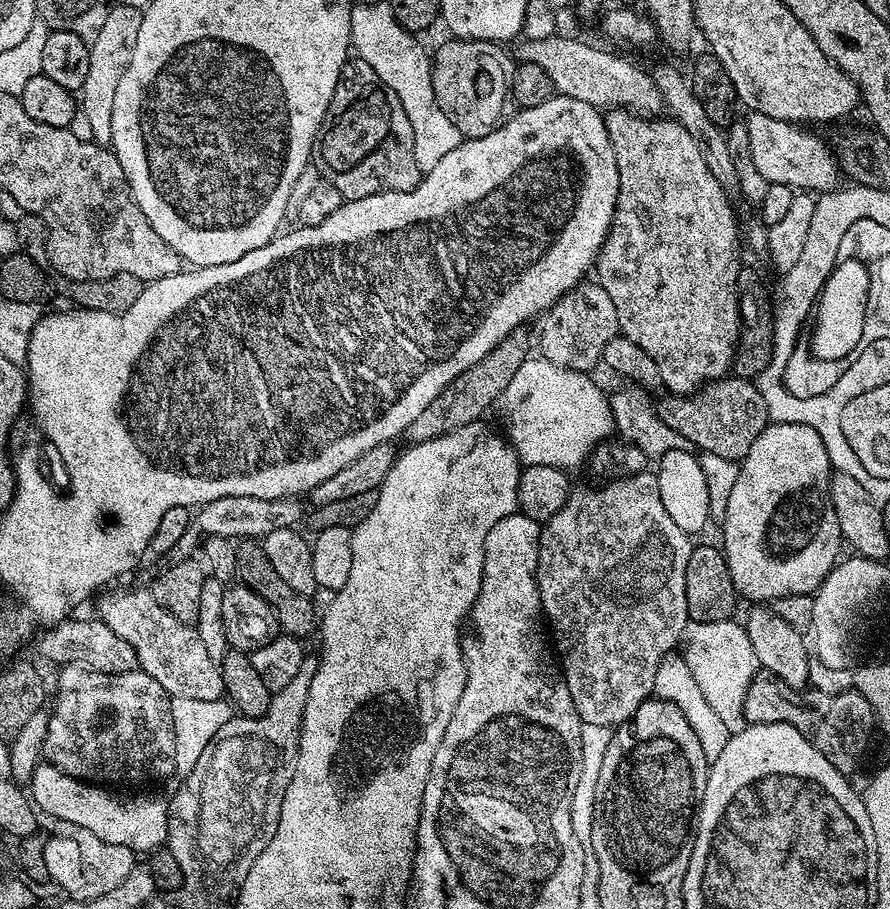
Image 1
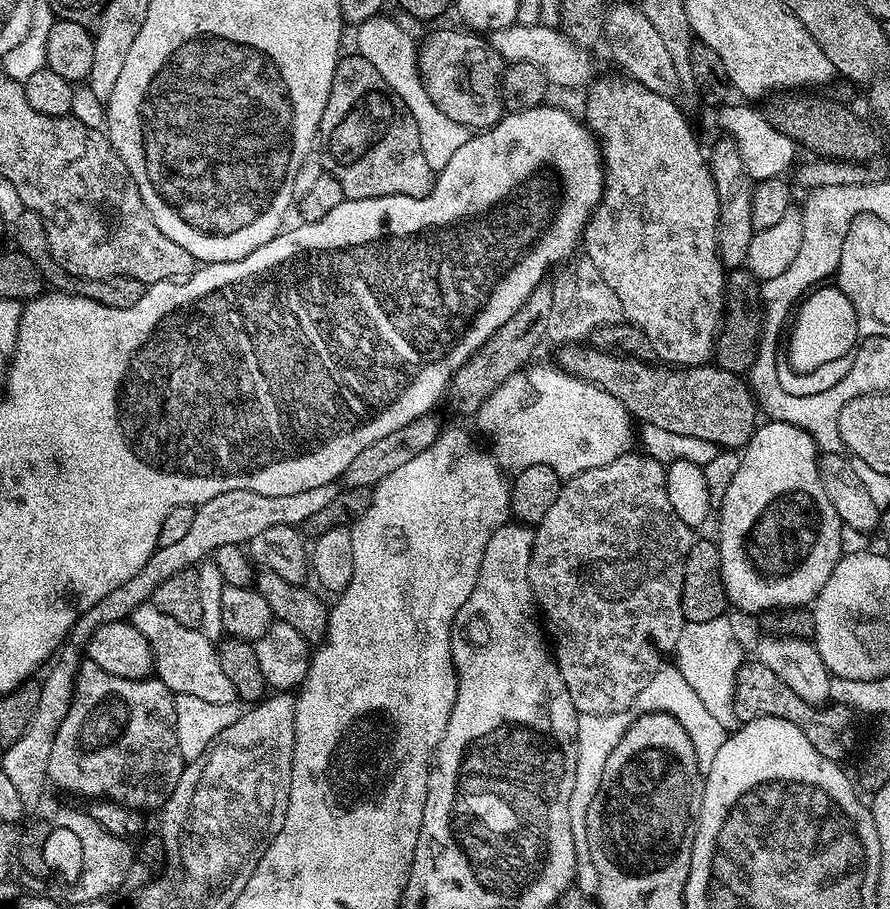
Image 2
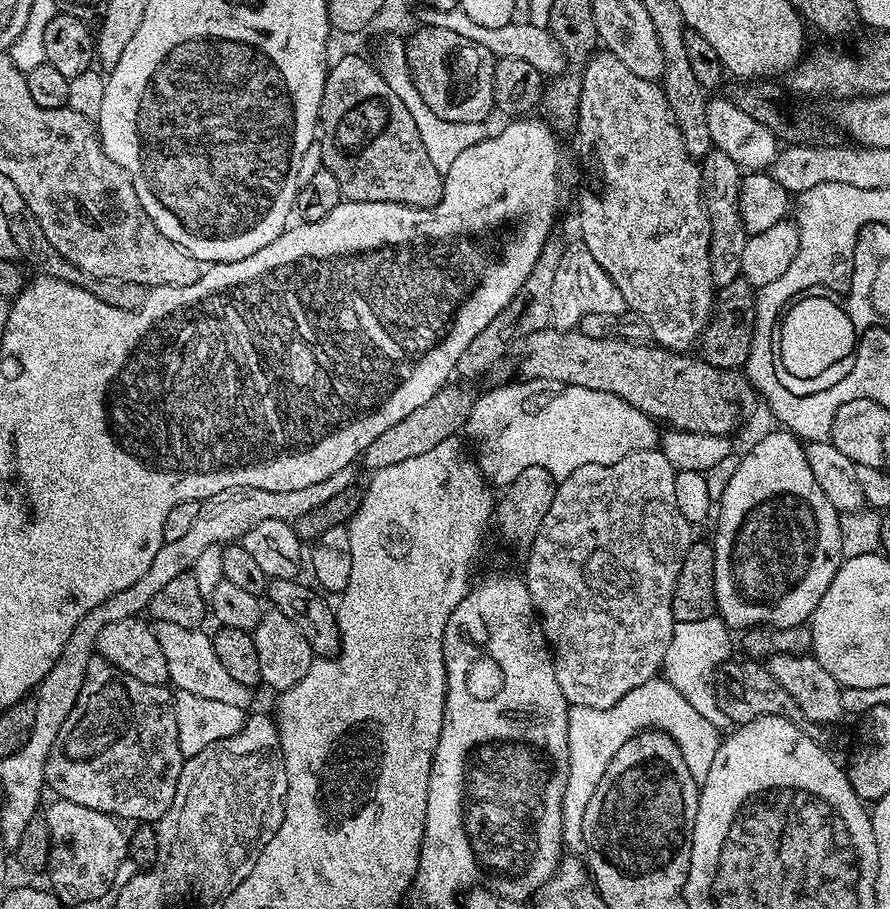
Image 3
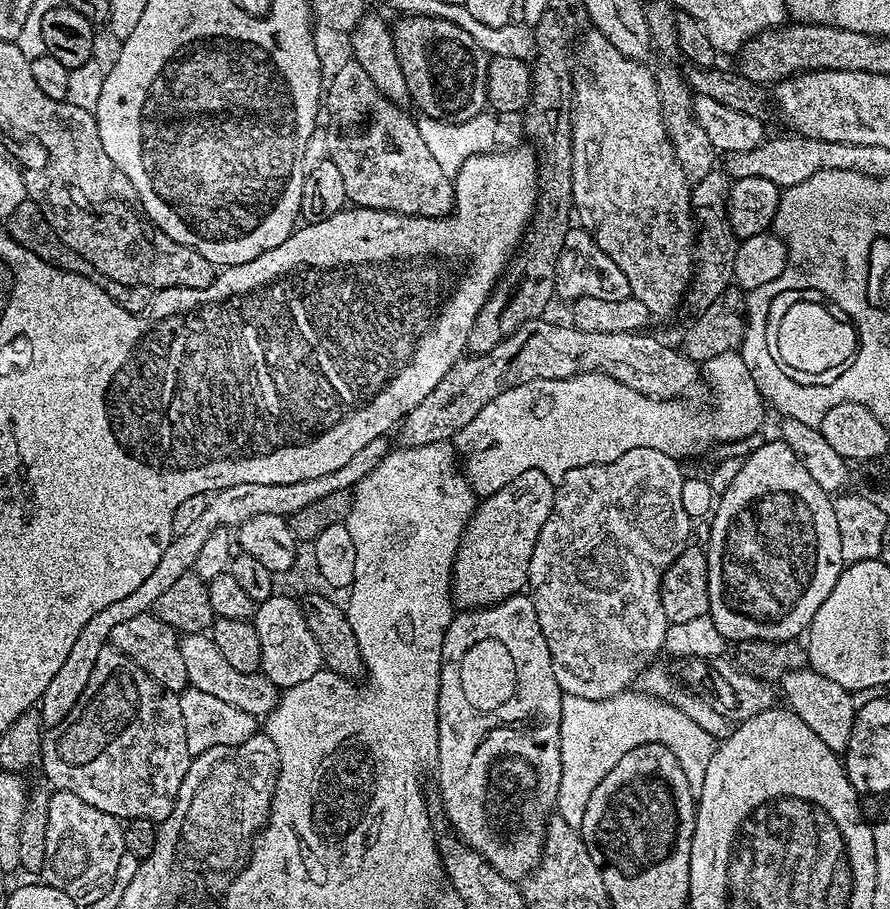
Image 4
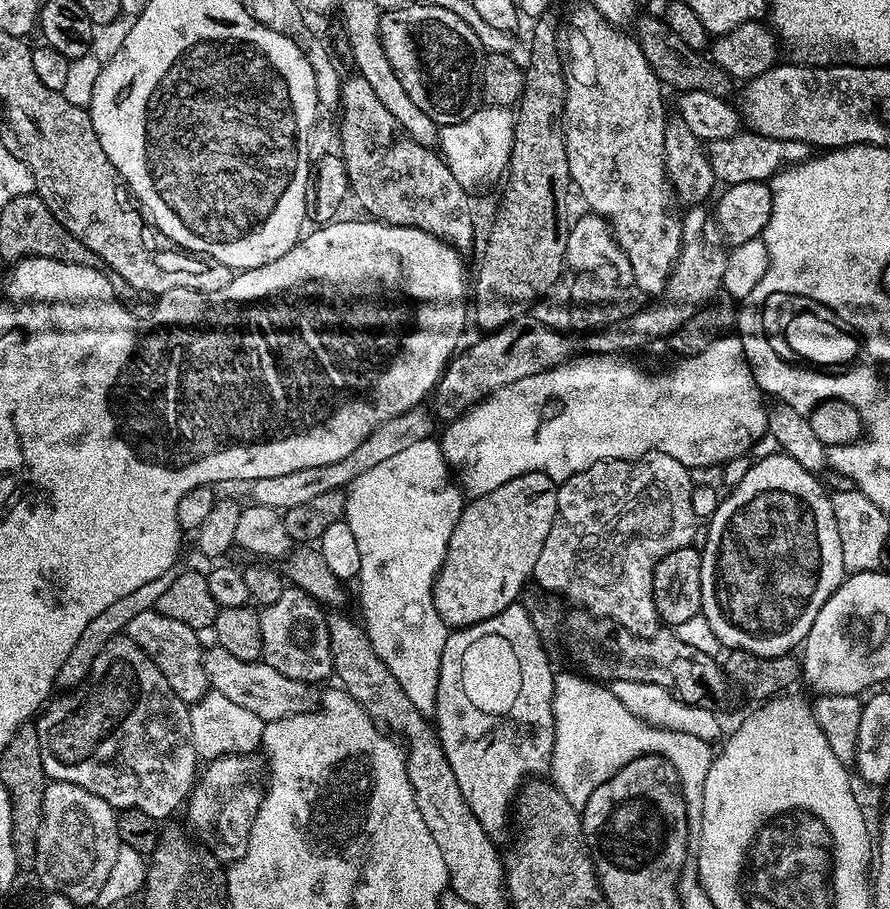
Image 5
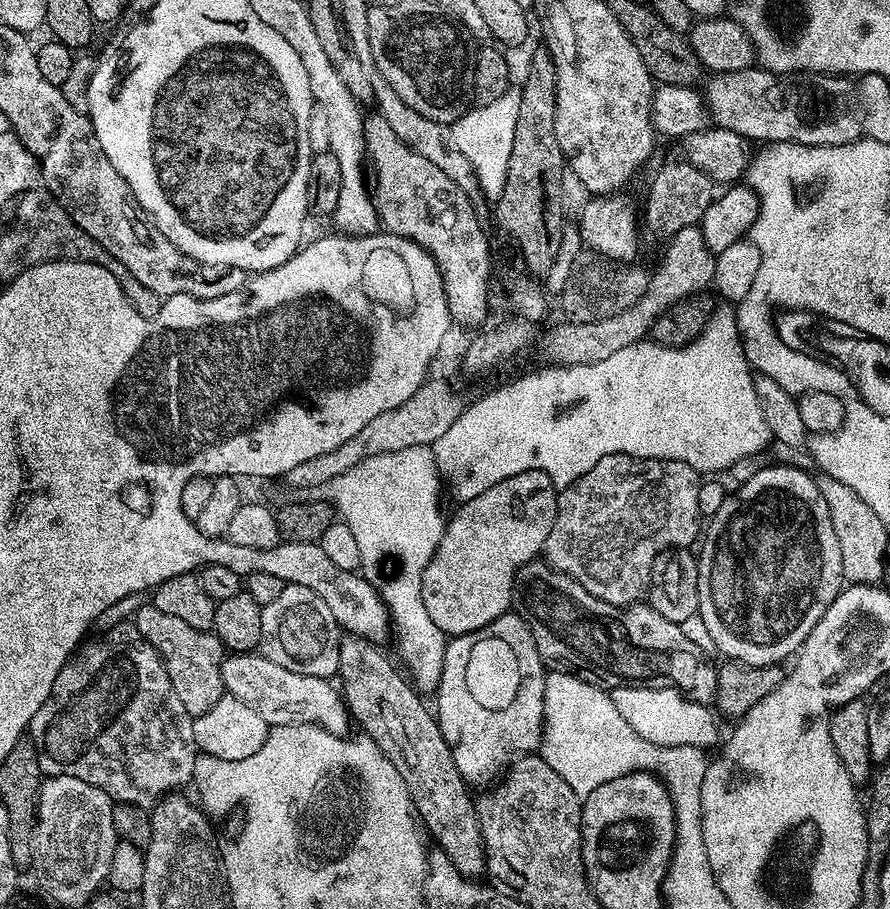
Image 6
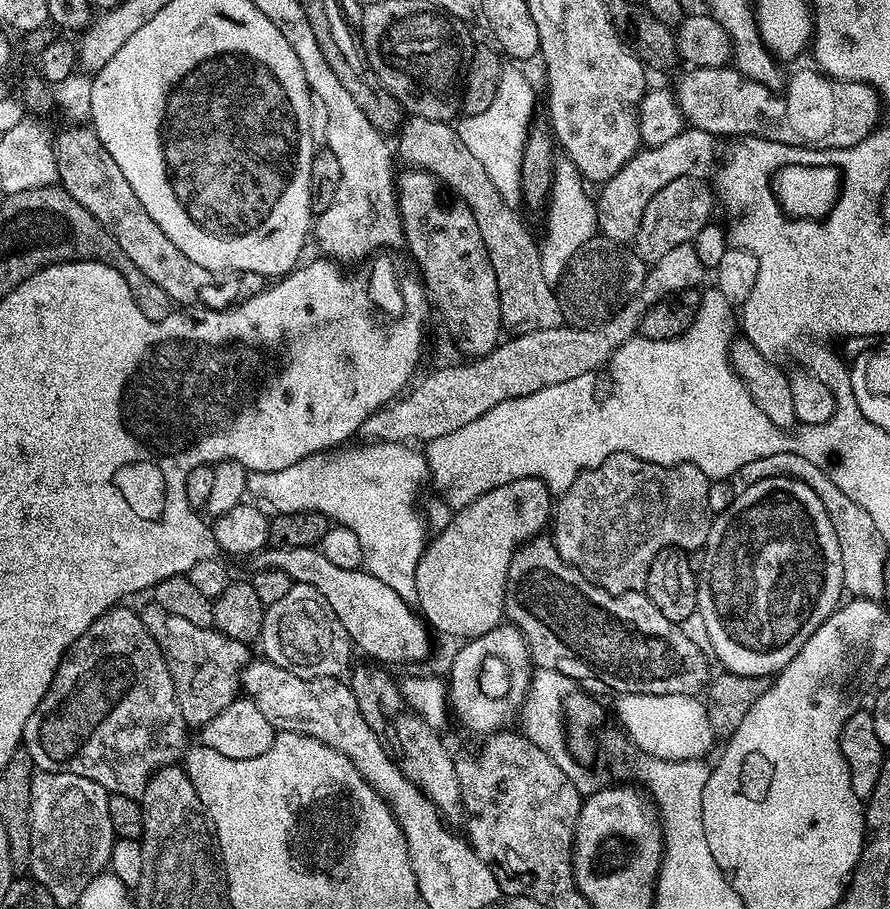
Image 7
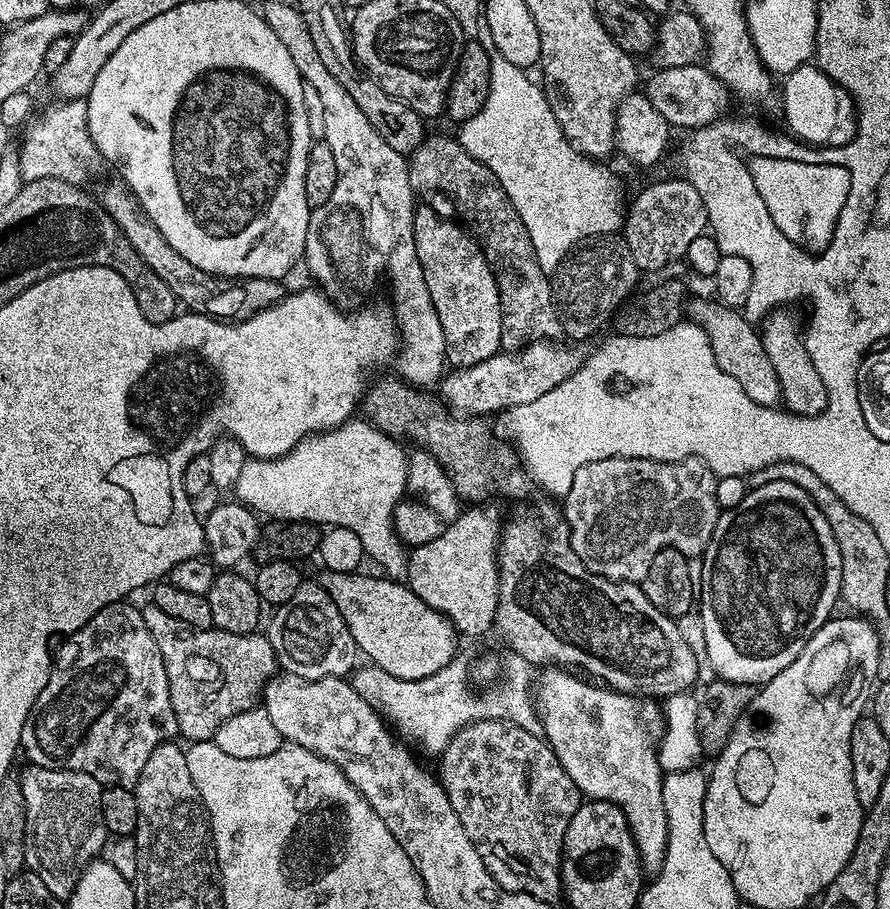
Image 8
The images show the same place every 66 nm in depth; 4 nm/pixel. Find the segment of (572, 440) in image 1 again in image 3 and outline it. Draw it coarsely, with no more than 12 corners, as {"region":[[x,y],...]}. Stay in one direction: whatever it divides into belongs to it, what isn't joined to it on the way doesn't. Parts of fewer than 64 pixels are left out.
{"region":[[525,379],[475,399],[489,485],[656,448],[610,392]]}

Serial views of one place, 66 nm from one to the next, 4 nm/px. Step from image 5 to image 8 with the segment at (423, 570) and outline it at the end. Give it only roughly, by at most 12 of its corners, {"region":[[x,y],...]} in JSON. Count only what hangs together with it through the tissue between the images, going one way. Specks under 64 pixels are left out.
{"region":[[353,418],[276,460],[235,499],[264,518],[354,530],[385,577],[408,452]]}

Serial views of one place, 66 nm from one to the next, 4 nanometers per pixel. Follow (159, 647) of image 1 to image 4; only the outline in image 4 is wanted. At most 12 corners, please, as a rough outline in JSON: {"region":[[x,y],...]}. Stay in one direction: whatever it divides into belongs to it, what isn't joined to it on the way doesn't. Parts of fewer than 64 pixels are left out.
{"region":[[211,635],[179,637],[189,685],[257,718],[278,689],[234,670]]}

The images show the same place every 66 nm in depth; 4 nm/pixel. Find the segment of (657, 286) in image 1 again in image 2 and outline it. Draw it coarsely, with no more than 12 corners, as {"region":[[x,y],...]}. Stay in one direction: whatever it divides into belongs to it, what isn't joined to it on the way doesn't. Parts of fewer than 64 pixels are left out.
{"region":[[587,89],[586,259],[673,368],[724,322],[718,190],[673,99]]}

